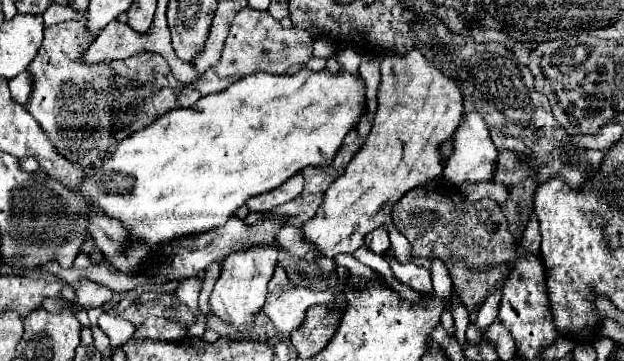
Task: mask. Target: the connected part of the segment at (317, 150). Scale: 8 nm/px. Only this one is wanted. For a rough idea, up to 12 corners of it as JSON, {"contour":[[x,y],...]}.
{"contour":[[251,73],[83,177],[125,249],[329,165],[363,79]]}

